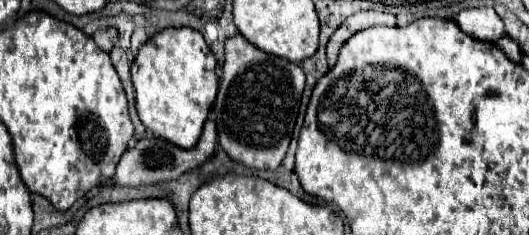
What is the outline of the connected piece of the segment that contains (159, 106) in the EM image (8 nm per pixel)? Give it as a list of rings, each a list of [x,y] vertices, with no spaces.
[[[188,28],[160,30],[140,48],[130,74],[136,92],[136,112],[146,130],[156,138],[190,150],[202,134],[218,90],[216,58],[208,50],[204,36]]]

